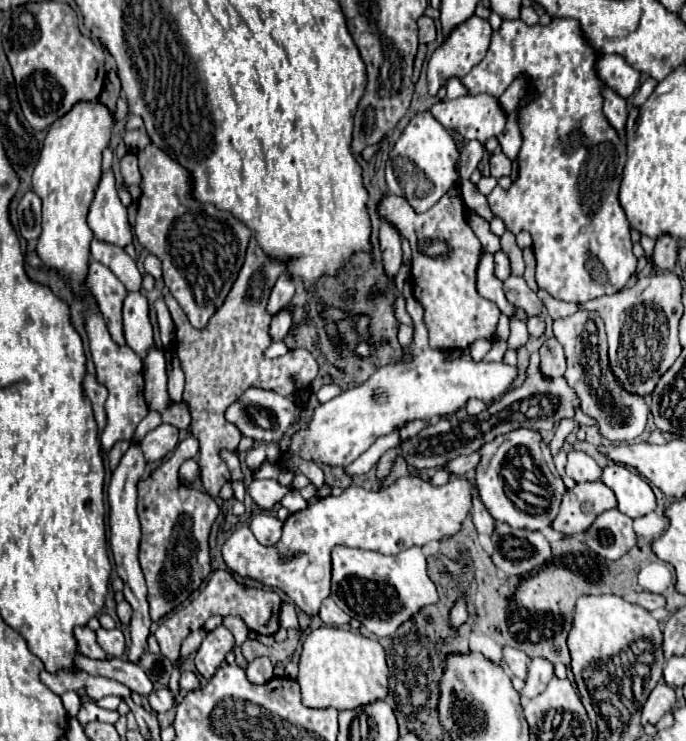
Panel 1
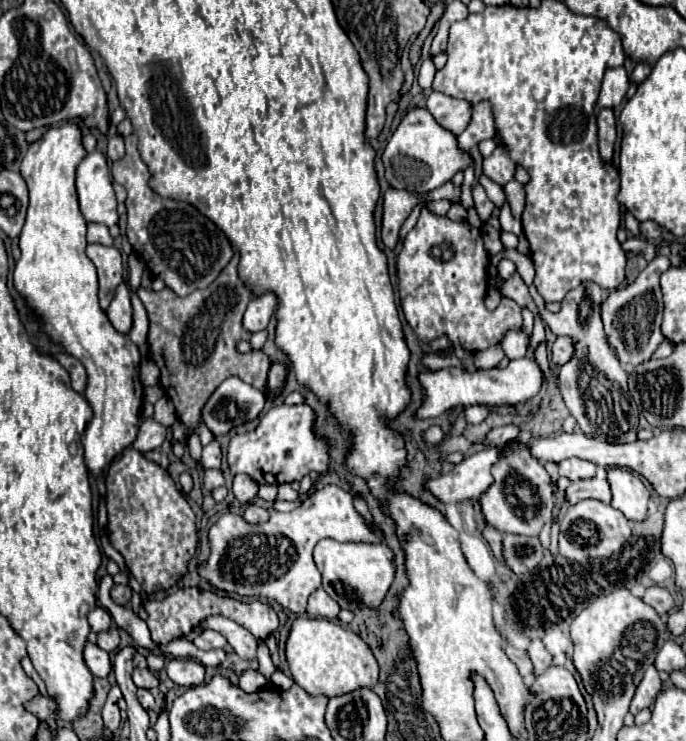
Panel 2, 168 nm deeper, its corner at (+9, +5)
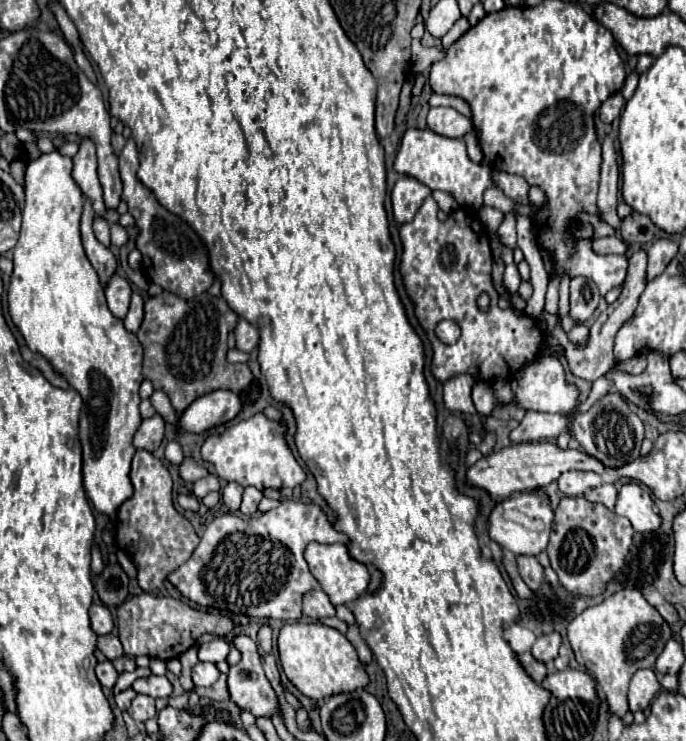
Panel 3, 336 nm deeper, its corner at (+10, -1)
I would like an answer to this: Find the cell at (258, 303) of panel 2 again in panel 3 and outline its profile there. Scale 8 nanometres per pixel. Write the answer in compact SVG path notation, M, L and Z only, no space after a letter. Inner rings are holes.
M247 320L237 322L235 336L237 336L237 350L241 352L251 352L259 344L259 330Z

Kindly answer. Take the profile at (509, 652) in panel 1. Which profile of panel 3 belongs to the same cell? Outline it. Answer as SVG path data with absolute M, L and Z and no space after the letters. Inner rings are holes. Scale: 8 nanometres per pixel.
M523 652L523 654L519 654L519 660L521 660L523 668L529 672L529 676L531 676L537 684L541 684L543 678L549 674L549 668L547 668L545 664L541 664L539 660L535 660L531 652Z

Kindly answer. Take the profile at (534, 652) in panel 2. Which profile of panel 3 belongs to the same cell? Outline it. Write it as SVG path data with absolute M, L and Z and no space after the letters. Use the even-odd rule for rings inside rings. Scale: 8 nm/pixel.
M551 632L551 634L543 634L535 640L533 644L533 656L545 664L551 664L559 652L561 646L561 636L559 632Z

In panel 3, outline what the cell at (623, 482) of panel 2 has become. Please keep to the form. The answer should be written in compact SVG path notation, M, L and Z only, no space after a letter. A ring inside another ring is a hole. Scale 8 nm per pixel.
M629 482L619 490L615 512L631 520L633 528L641 534L653 532L661 526L661 516L653 512L653 500L647 490L637 482Z

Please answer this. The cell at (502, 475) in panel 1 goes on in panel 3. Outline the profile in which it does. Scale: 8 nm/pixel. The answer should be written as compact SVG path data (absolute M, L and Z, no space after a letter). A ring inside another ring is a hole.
M533 490L519 492L495 506L495 510L489 516L489 536L501 548L511 550L519 556L539 556L547 548L551 522L553 522L553 510L547 496L539 498Z

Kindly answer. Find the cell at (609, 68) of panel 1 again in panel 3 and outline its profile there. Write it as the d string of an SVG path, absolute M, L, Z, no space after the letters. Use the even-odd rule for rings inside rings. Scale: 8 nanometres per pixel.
M619 92L613 94L613 96L609 96L609 98L601 104L601 108L599 108L599 118L601 118L605 124L611 124L611 122L621 114L623 104L625 104L625 100L623 100L623 96L621 96Z

